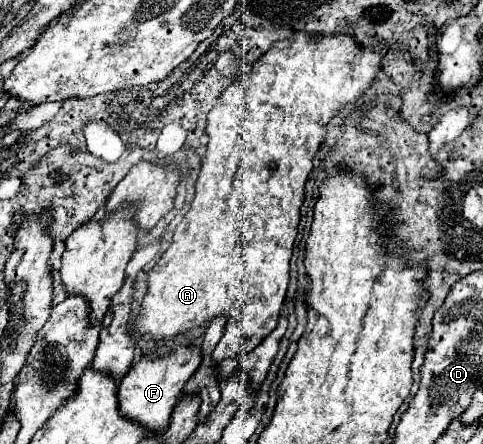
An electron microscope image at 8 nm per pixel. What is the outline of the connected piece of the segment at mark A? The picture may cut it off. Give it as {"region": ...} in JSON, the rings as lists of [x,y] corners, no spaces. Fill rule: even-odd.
{"region":[[[344,32],[344,34],[336,34],[332,38],[324,38],[324,40],[312,40],[312,38],[304,38],[304,34],[296,34],[292,36],[292,40],[284,40],[284,42],[276,42],[256,64],[254,70],[250,74],[242,74],[238,76],[238,80],[234,80],[216,100],[214,108],[208,112],[208,122],[206,122],[206,136],[208,136],[208,144],[206,144],[206,154],[202,158],[202,166],[200,166],[200,174],[196,180],[196,196],[190,204],[188,214],[182,218],[182,222],[176,226],[174,232],[174,240],[170,244],[170,248],[160,256],[160,260],[148,270],[148,292],[142,300],[140,306],[140,314],[134,322],[134,336],[148,336],[152,340],[172,340],[178,334],[186,334],[198,326],[208,324],[210,320],[214,320],[216,316],[226,316],[226,330],[222,340],[216,346],[216,356],[214,356],[214,366],[220,366],[222,360],[226,358],[234,358],[238,354],[247,354],[252,351],[278,324],[280,318],[280,310],[284,304],[284,296],[286,296],[286,288],[288,288],[288,264],[292,258],[292,248],[294,248],[294,240],[298,234],[298,222],[300,222],[300,206],[304,202],[304,184],[314,168],[314,158],[324,142],[324,136],[328,134],[328,124],[334,116],[338,116],[338,112],[346,106],[356,102],[368,88],[372,88],[372,82],[376,78],[376,72],[380,70],[380,56],[372,50],[366,50],[362,46],[358,46],[352,40],[352,32]]]}

